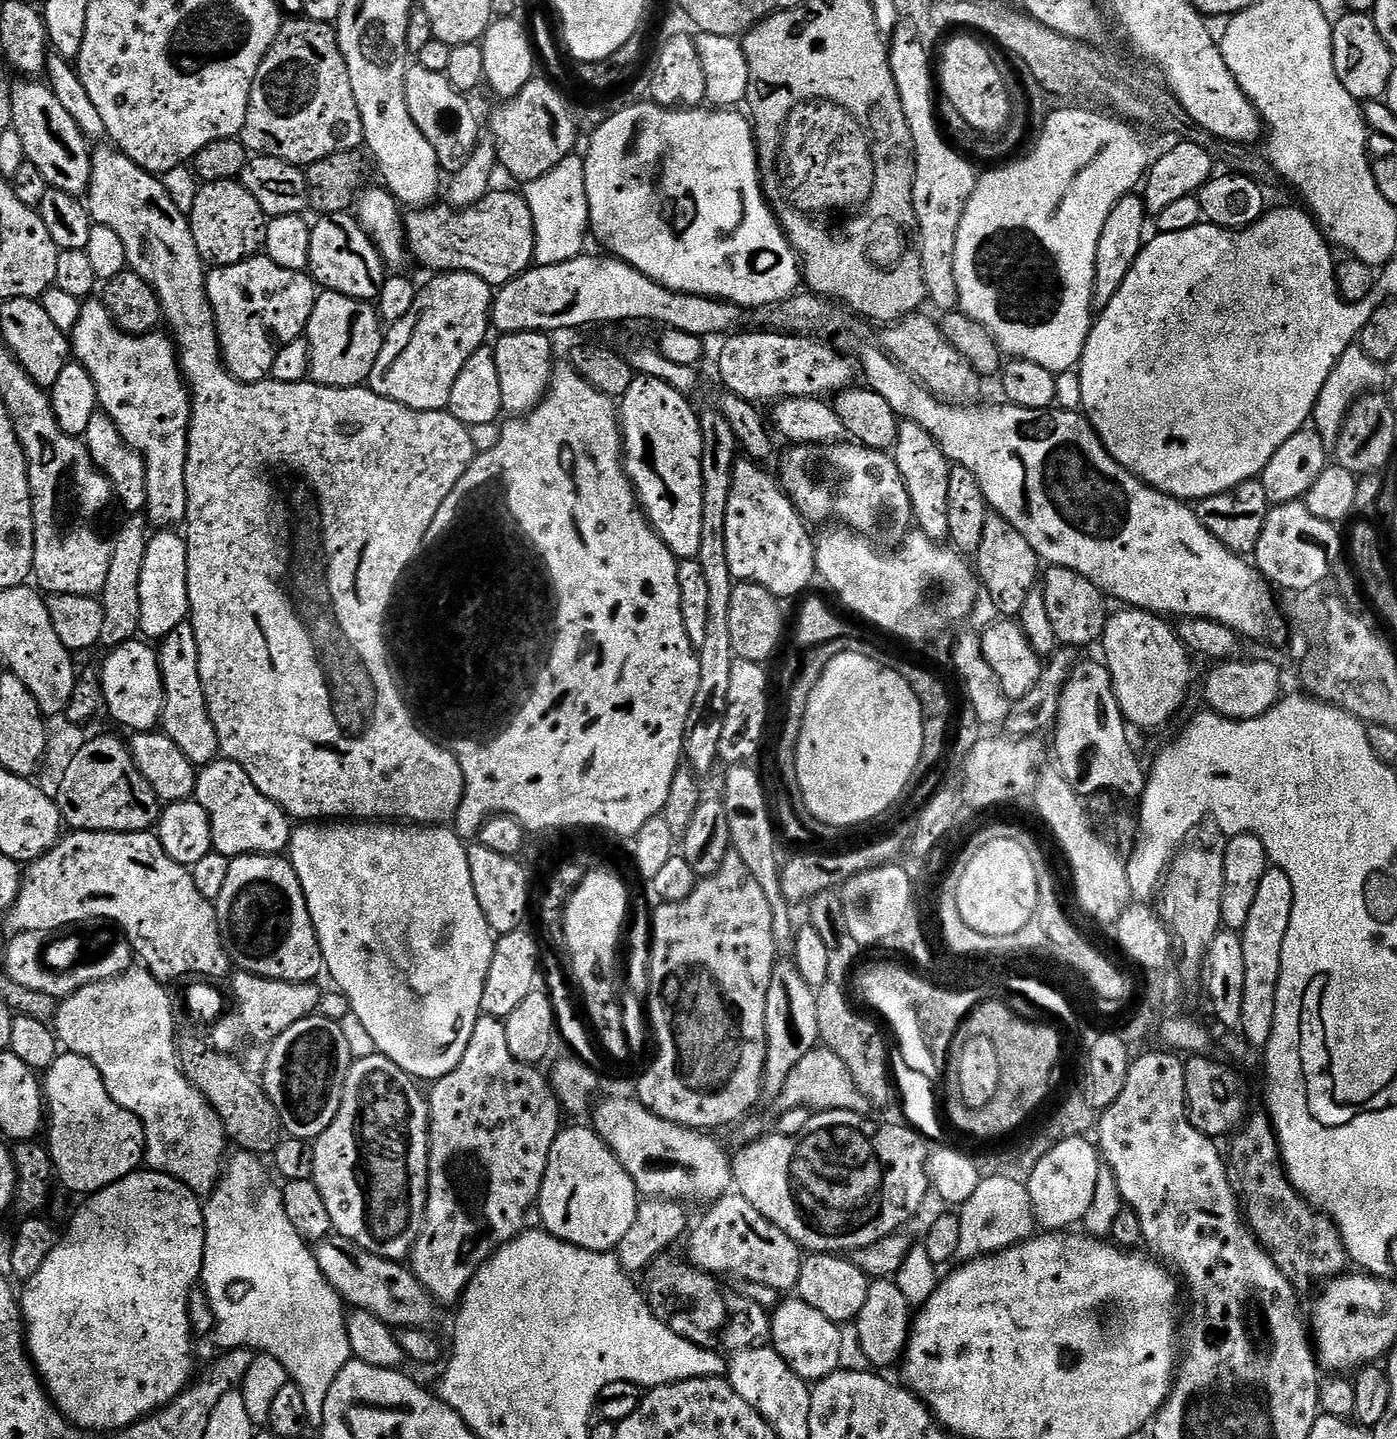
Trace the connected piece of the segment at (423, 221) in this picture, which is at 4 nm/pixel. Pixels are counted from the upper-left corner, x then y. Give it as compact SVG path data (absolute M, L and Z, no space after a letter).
M489 191L469 208L453 208L436 202L427 208L409 211L403 221L404 239L411 259L429 268L432 274L469 272L493 286L509 284L527 272L533 267L536 248L530 206L519 191L496 191Z

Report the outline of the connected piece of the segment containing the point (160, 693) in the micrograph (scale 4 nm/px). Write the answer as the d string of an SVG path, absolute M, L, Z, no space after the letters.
M137 638L119 644L107 655L104 665L98 668L106 712L118 723L132 728L133 733L153 731L161 723L164 714L164 679L157 649L151 643Z

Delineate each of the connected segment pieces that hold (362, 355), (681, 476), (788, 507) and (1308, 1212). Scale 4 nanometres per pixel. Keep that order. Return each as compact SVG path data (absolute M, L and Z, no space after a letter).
M321 291L308 319L306 339L310 346L308 374L313 384L327 388L359 388L378 362L386 332L379 311L367 300L346 298L346 294Z
M637 375L630 382L630 390L618 404L618 419L622 433L622 463L628 479L642 501L644 515L662 538L662 542L676 555L677 561L695 560L702 541L702 454L703 440L697 409L692 409L691 399L679 393L666 381Z
M737 459L733 470L729 505L726 507L726 562L736 582L762 586L777 598L809 591L808 583L817 579L816 546L809 525L777 479L763 472L759 463Z
M1264 1114L1251 1116L1235 1133L1232 1160L1230 1156L1230 1168L1246 1205L1246 1223L1257 1244L1271 1256L1278 1270L1282 1270L1297 1293L1304 1294L1316 1282L1320 1284L1343 1275L1350 1261L1335 1224L1321 1218L1288 1181L1272 1121Z

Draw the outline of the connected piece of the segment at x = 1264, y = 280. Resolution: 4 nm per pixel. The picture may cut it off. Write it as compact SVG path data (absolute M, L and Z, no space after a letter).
M1276 208L1273 212L1272 209L1265 211L1249 228L1233 230L1201 222L1190 230L1162 232L1153 237L1141 248L1130 274L1126 274L1126 282L1122 282L1122 286L1118 286L1118 294L1110 298L1110 306L1099 309L1086 338L1078 365L1084 403L1082 412L1091 422L1092 429L1100 435L1104 449L1127 472L1133 472L1139 480L1168 496L1175 496L1177 500L1199 502L1247 480L1257 479L1266 462L1274 458L1274 450L1278 450L1290 434L1299 432L1313 419L1315 403L1335 364L1348 347L1357 343L1361 321L1344 312L1328 312L1330 244L1307 211Z

